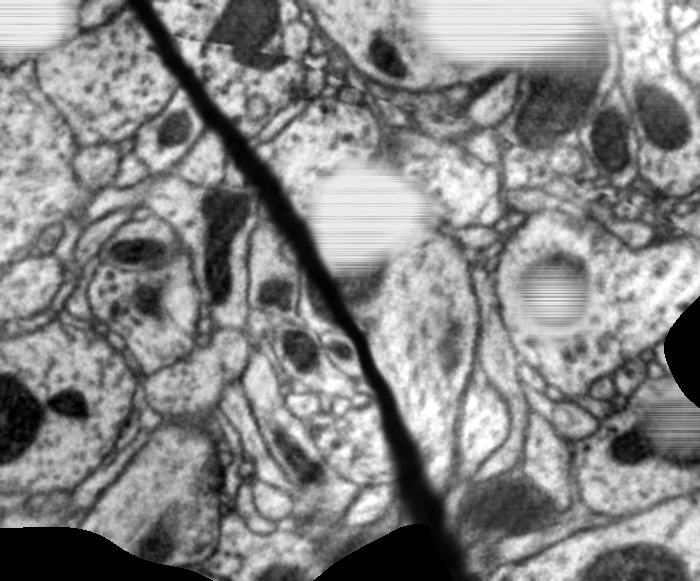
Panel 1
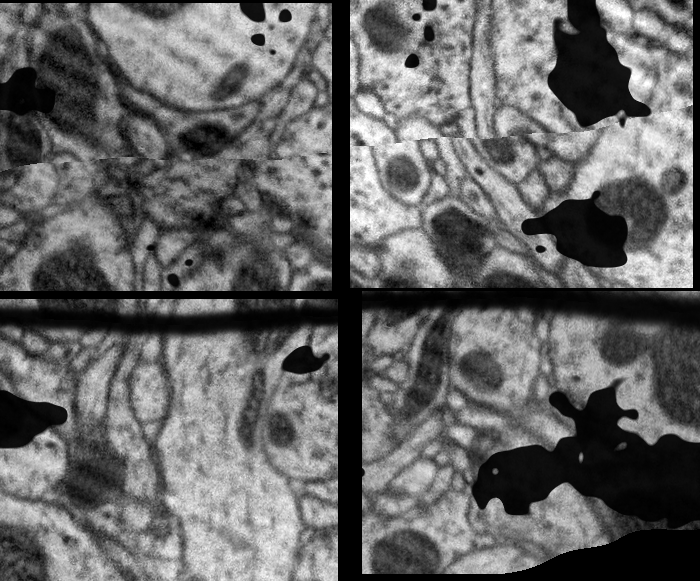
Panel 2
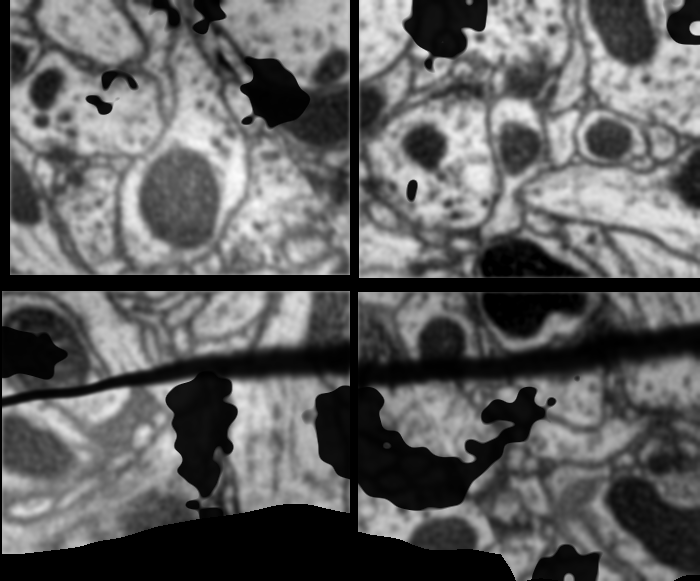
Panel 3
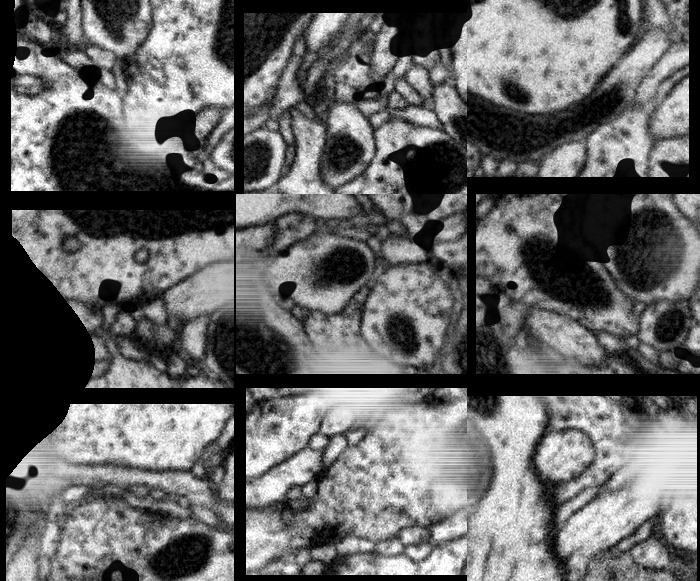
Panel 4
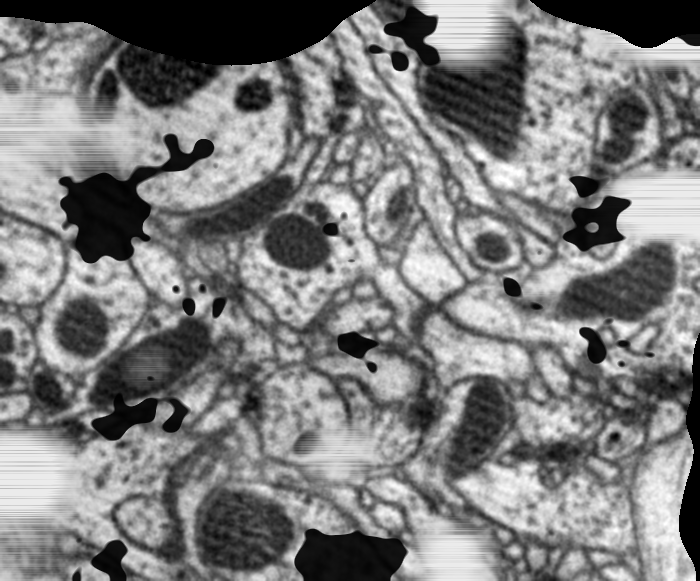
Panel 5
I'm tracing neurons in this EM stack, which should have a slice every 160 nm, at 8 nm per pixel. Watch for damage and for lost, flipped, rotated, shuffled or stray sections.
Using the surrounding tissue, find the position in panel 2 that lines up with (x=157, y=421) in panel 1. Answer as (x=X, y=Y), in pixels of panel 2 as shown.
(x=533, y=389)

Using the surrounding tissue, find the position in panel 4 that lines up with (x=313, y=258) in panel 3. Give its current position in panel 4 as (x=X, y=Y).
(x=516, y=294)

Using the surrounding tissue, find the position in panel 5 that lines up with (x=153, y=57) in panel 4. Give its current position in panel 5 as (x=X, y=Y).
(x=592, y=166)

